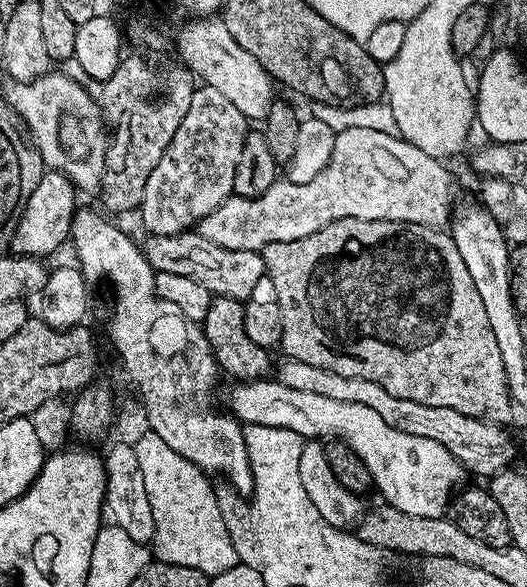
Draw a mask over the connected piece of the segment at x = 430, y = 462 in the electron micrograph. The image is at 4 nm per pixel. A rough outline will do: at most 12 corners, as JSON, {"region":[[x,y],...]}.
{"region":[[239,381],[240,423],[339,439],[382,502],[444,518],[465,469],[369,405]]}

